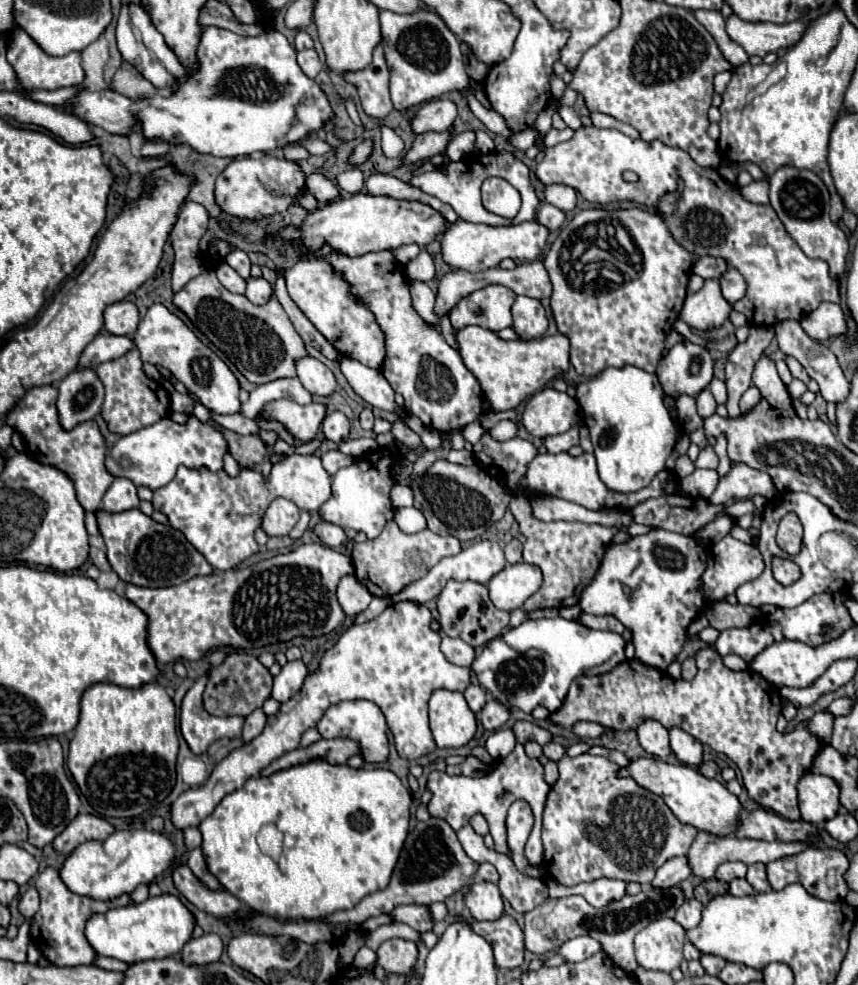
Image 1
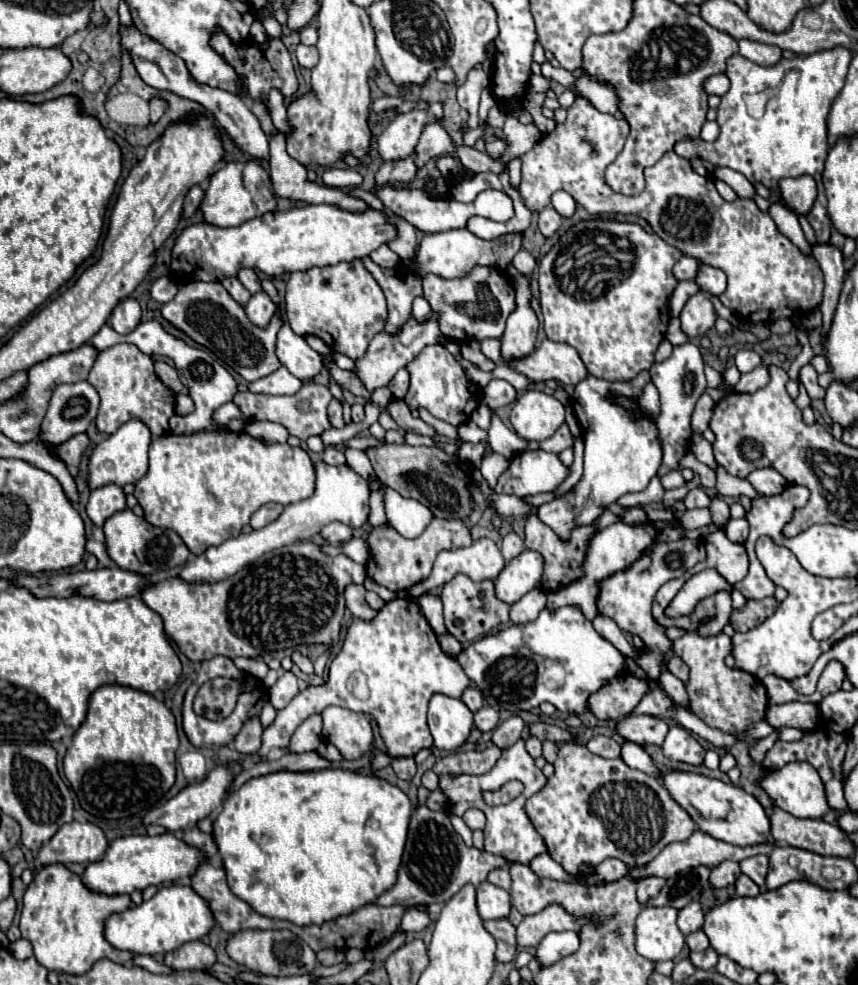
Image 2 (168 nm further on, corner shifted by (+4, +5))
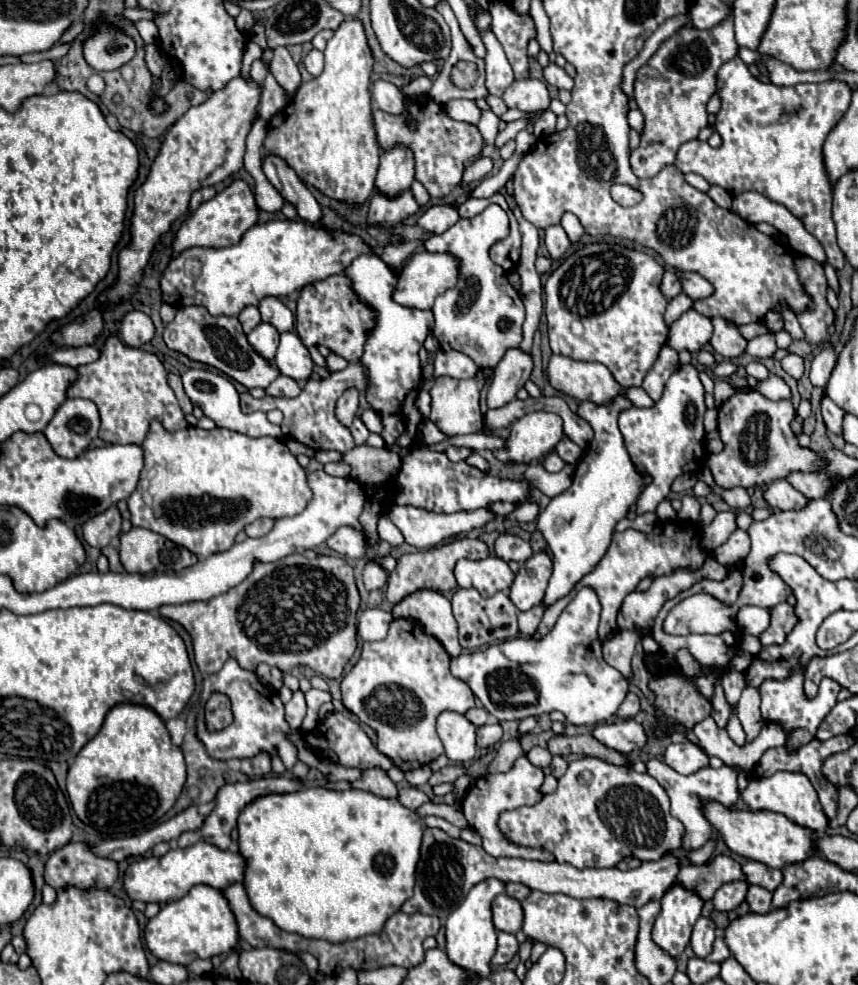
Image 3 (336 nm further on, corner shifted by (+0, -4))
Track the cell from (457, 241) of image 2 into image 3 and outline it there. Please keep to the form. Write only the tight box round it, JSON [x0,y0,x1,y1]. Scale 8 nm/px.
[393,251,459,309]

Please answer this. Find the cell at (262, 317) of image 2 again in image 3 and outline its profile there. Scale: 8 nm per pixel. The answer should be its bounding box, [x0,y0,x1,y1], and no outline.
[247,323,279,361]

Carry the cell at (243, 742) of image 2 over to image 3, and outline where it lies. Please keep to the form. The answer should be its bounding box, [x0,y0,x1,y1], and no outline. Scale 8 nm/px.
[241,753,271,779]

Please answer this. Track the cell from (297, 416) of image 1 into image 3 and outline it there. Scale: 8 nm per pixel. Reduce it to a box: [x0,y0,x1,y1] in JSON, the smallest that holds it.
[241,363,367,451]

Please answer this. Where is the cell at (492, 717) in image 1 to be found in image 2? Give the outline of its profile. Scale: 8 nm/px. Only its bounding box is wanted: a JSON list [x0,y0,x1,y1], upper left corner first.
[475,706,499,732]

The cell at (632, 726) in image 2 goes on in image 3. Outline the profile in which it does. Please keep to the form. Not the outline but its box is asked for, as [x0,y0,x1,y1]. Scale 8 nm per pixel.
[593,719,647,753]

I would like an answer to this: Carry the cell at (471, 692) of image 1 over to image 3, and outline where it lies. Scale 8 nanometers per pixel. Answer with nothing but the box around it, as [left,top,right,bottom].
[465,707,489,727]

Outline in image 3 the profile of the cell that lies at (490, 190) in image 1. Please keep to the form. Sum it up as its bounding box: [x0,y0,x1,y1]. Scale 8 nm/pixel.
[425,205,525,367]

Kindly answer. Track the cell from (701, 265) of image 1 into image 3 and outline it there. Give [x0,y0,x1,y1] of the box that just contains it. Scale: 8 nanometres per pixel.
[661,267,681,299]

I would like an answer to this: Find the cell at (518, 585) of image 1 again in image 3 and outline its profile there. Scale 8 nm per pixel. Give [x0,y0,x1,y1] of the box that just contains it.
[509,553,553,611]

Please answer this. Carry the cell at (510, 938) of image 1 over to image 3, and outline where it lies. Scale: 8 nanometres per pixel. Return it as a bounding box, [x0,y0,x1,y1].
[491,931,519,969]

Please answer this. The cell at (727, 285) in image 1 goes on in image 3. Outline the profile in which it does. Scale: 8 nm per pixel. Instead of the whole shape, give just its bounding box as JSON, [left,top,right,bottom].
[677,271,713,299]

